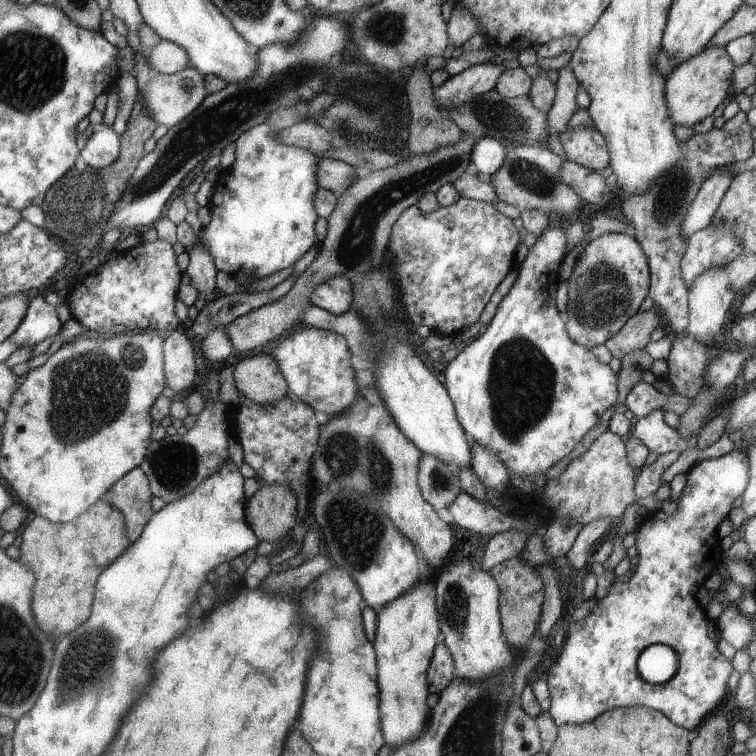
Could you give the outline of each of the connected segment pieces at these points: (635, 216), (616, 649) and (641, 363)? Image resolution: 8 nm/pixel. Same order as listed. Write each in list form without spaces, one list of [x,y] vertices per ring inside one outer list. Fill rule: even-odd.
[[[744,111],[727,120],[722,128],[714,127],[709,133],[695,133],[688,140],[680,141],[683,157],[675,167],[655,180],[644,192],[625,195],[622,212],[634,227],[636,240],[643,245],[651,264],[652,280],[650,298],[654,306],[667,316],[666,330],[680,336],[686,333],[690,324],[690,290],[680,269],[688,240],[681,229],[689,207],[706,182],[710,170],[722,167],[728,162],[746,160],[752,156],[752,126]]]
[[[734,450],[718,458],[694,463],[686,473],[686,486],[676,502],[676,511],[666,514],[660,509],[644,516],[635,542],[639,550],[638,566],[630,580],[620,582],[616,578],[606,596],[597,599],[596,606],[585,619],[569,624],[562,653],[548,668],[546,680],[551,696],[548,712],[558,726],[588,722],[610,709],[645,706],[663,712],[677,725],[691,731],[696,730],[706,714],[720,706],[728,696],[728,676],[734,668],[732,662],[718,652],[716,642],[708,638],[708,618],[692,594],[692,588],[713,574],[722,560],[722,539],[716,530],[718,524],[728,518],[736,496],[747,490],[750,457],[744,451]],[[658,642],[668,643],[679,654],[680,666],[666,684],[653,685],[640,676],[637,660],[642,650]]]
[[[636,349],[621,358],[621,369],[618,373],[619,400],[617,404],[622,404],[623,398],[630,392],[630,389],[643,380],[642,375],[650,370],[653,361],[646,349]]]

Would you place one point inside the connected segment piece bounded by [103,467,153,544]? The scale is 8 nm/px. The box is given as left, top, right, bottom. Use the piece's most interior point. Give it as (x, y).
(131, 494)

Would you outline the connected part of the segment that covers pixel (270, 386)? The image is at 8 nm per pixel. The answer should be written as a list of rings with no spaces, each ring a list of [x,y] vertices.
[[[259,352],[236,364],[234,380],[240,393],[260,404],[270,404],[290,395],[280,364],[270,354]]]

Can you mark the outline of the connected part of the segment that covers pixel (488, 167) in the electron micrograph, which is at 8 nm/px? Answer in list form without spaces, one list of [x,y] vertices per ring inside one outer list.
[[[494,137],[477,139],[469,152],[471,169],[480,176],[492,178],[495,172],[503,166],[508,148]]]

